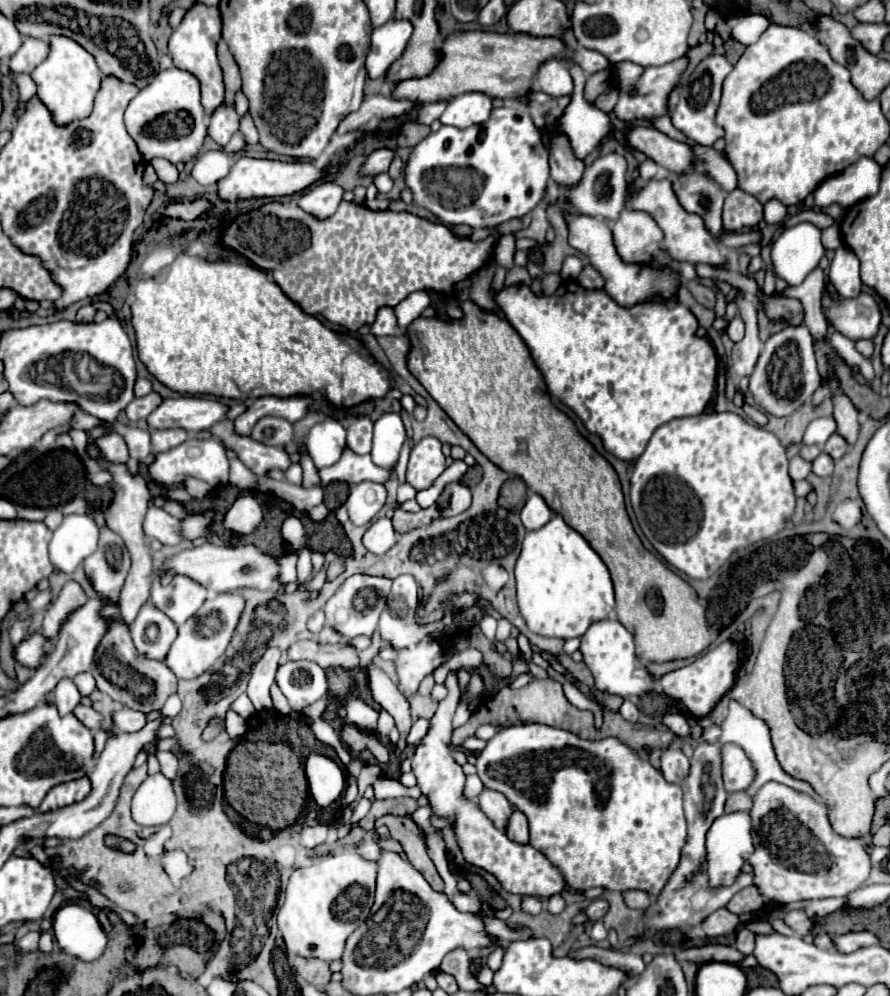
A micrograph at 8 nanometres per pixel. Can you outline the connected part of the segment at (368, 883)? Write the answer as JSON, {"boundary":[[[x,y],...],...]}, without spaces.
{"boundary":[[[329,856],[291,874],[285,890],[285,902],[277,914],[277,926],[289,954],[327,962],[337,960],[343,956],[343,946],[349,934],[369,916],[377,864],[367,862],[361,856],[347,858],[349,864],[343,862],[343,856]]]}

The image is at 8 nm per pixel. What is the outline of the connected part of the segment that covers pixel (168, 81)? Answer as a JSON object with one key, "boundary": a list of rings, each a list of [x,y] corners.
{"boundary":[[[169,68],[155,76],[125,110],[125,126],[145,160],[159,156],[173,164],[193,162],[207,136],[207,116],[201,106],[199,80],[185,70]]]}

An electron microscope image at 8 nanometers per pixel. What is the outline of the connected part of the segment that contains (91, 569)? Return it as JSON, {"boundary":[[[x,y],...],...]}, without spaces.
{"boundary":[[[103,526],[99,534],[99,548],[95,554],[85,558],[83,566],[87,580],[91,580],[91,586],[105,602],[103,606],[115,606],[115,598],[119,598],[119,590],[123,588],[131,568],[131,556],[123,538]]]}

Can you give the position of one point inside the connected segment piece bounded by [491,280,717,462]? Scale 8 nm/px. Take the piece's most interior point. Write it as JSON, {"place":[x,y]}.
{"place":[624,371]}

